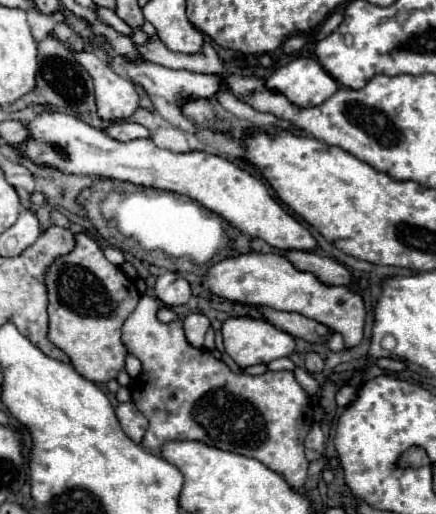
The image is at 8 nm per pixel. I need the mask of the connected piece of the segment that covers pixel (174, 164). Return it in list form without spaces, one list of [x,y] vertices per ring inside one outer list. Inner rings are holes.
[[[44,112],[36,116],[28,124],[28,128],[30,140],[20,148],[20,152],[38,164],[56,166],[58,170],[68,174],[100,174],[148,188],[160,188],[166,192],[190,196],[208,210],[220,214],[224,220],[228,220],[232,226],[240,228],[248,236],[262,238],[270,246],[280,250],[312,250],[316,246],[312,234],[270,196],[266,184],[260,178],[234,166],[226,158],[206,152],[176,154],[156,148],[152,140],[118,142],[106,132],[88,126],[70,114],[60,112]],[[56,146],[66,150],[68,158],[62,158],[56,152]]]

